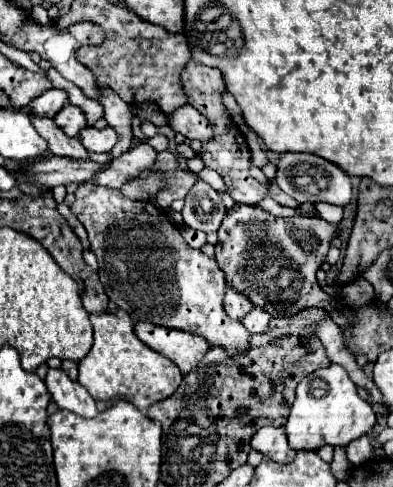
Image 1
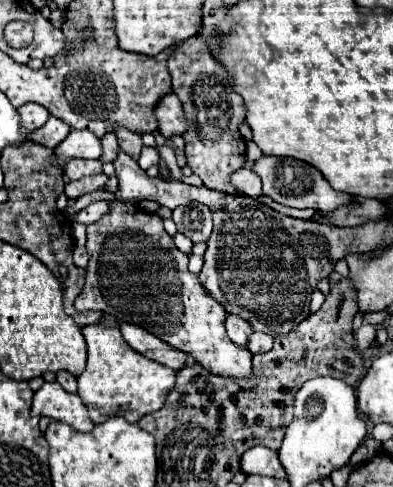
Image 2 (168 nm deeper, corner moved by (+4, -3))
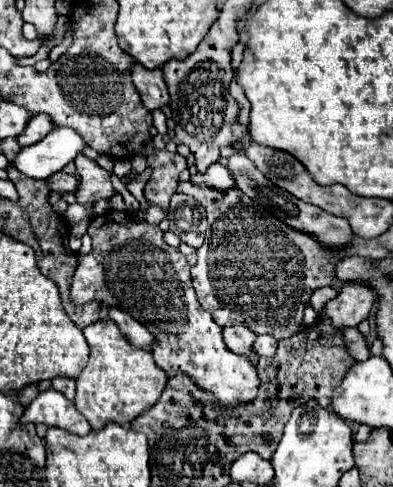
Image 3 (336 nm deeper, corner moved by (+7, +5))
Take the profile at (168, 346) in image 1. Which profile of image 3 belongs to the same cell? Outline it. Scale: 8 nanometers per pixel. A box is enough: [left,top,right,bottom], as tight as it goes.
[109,308,153,350]

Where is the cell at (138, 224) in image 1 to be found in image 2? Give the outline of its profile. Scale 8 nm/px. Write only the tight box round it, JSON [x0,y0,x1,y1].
[76,200,252,376]

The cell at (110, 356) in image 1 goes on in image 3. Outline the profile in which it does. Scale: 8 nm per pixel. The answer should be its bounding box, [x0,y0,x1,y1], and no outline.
[75,320,167,430]

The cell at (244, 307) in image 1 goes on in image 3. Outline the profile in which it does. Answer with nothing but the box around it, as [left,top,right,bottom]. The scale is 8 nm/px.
[223,326,255,358]

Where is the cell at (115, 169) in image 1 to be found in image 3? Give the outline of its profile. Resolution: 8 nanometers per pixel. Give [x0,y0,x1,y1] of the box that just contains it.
[47,172,77,194]

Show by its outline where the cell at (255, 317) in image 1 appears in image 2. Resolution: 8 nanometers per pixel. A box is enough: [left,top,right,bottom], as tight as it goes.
[248,332,272,354]

